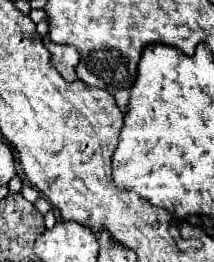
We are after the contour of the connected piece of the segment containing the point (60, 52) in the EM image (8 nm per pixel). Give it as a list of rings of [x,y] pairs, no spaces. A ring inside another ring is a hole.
[[[44,36],[44,46],[52,54],[52,66],[66,78],[66,80],[76,80],[76,62],[80,60],[78,50],[74,46],[62,46],[62,44],[52,44],[48,36]]]

